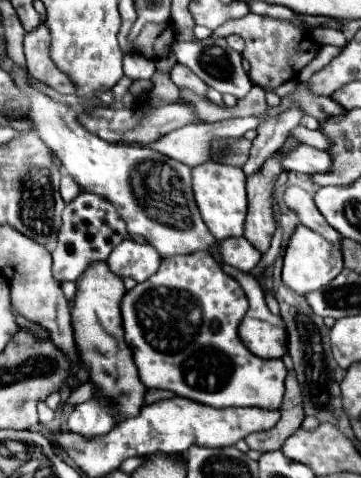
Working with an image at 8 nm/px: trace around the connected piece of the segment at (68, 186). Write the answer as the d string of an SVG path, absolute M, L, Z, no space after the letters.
M62 177L62 183L60 183L60 195L64 201L72 201L74 197L80 195L80 189L78 185L74 185L74 181L70 181L70 177Z

